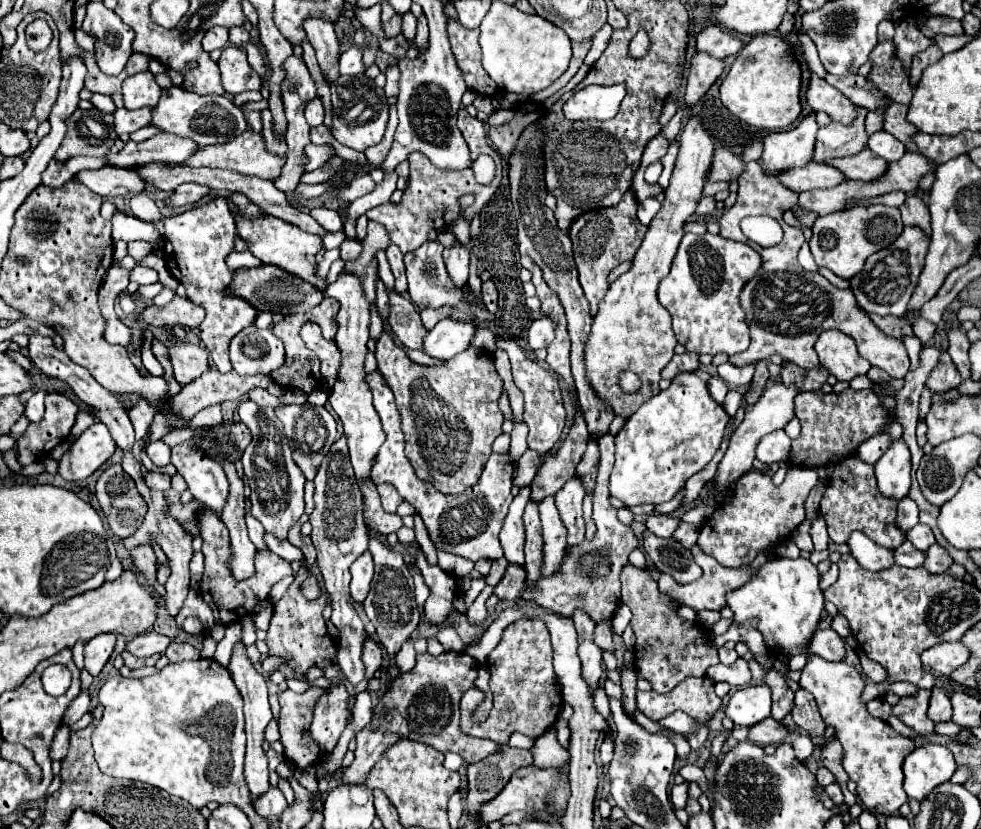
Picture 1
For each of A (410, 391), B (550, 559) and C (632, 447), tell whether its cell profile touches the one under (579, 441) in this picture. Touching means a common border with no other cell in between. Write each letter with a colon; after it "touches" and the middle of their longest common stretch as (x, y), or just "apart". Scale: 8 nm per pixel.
A: apart
B: touches (545, 497)
C: apart

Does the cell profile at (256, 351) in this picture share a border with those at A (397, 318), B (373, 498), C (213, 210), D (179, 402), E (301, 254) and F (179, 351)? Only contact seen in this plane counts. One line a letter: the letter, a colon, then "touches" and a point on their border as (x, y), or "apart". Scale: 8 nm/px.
A: apart
B: apart
C: touches (230, 342)
D: touches (249, 375)
E: apart
F: apart

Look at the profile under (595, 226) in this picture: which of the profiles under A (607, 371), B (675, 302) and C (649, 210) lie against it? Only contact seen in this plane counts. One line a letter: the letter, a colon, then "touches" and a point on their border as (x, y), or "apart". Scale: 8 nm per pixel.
A: touches (640, 244)
B: apart
C: touches (637, 216)

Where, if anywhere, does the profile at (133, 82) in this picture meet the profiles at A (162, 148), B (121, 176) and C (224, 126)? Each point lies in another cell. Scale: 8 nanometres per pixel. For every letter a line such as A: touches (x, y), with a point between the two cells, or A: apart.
A: apart
B: apart
C: touches (159, 98)

